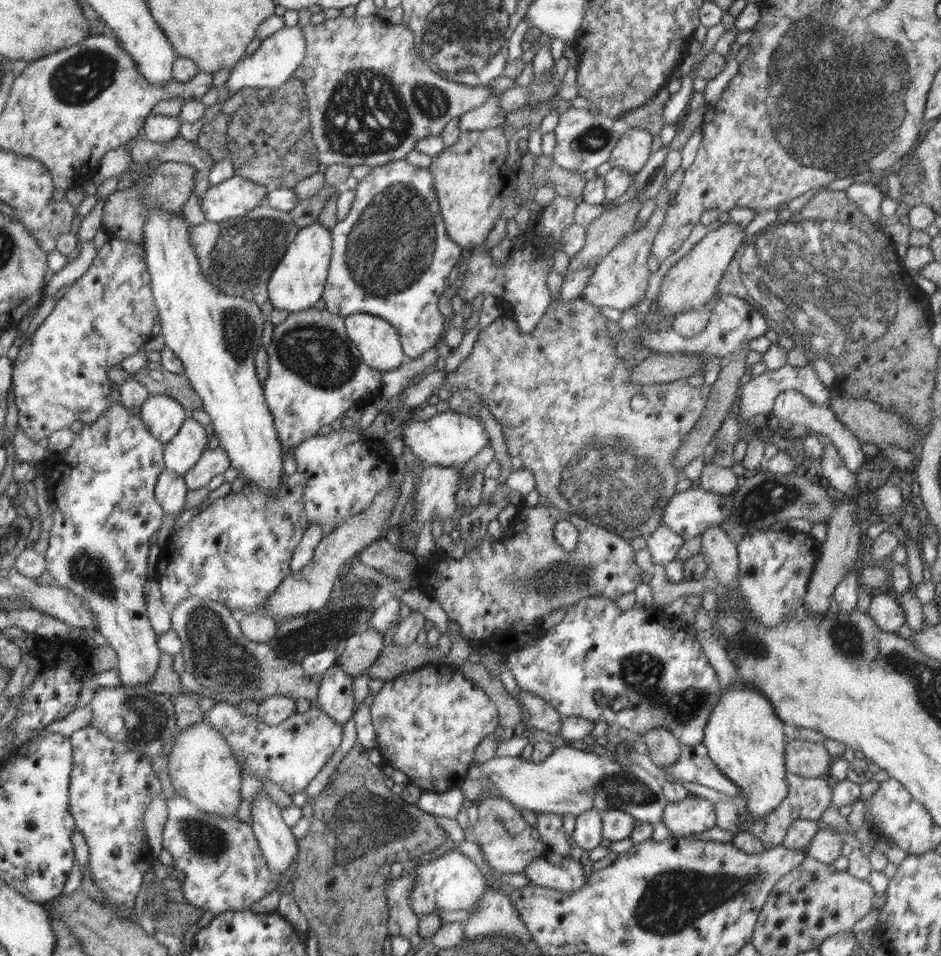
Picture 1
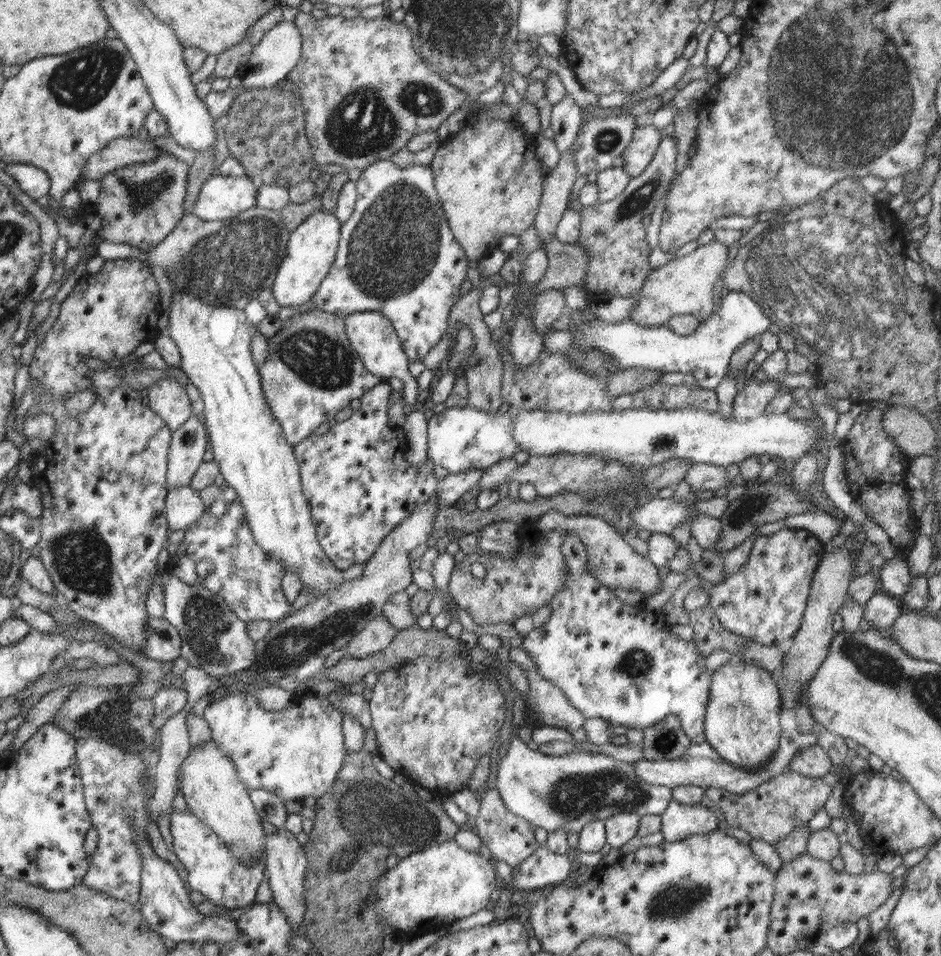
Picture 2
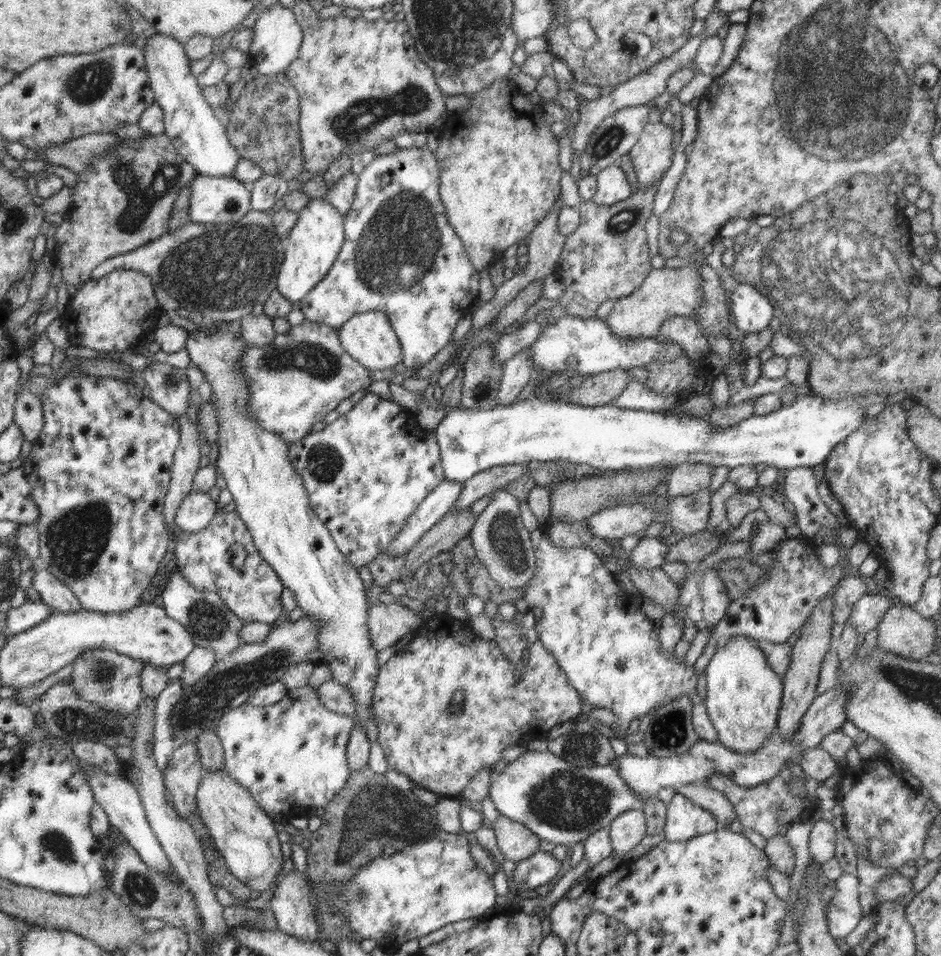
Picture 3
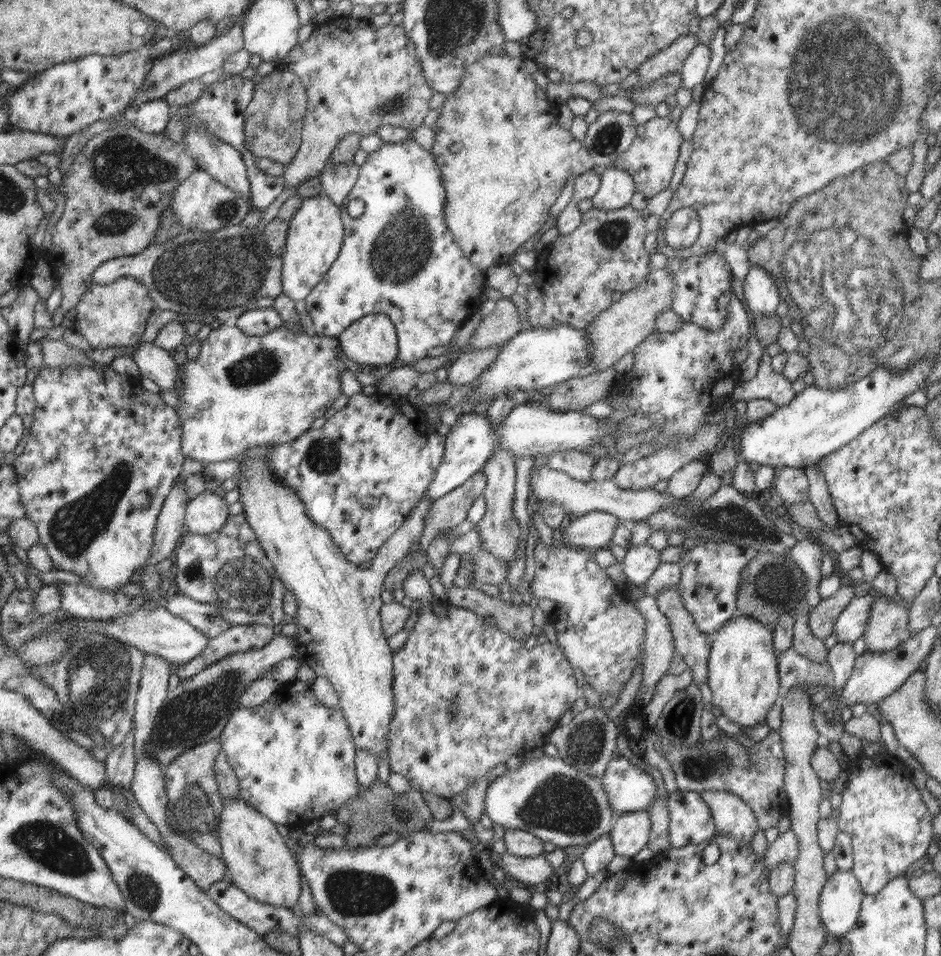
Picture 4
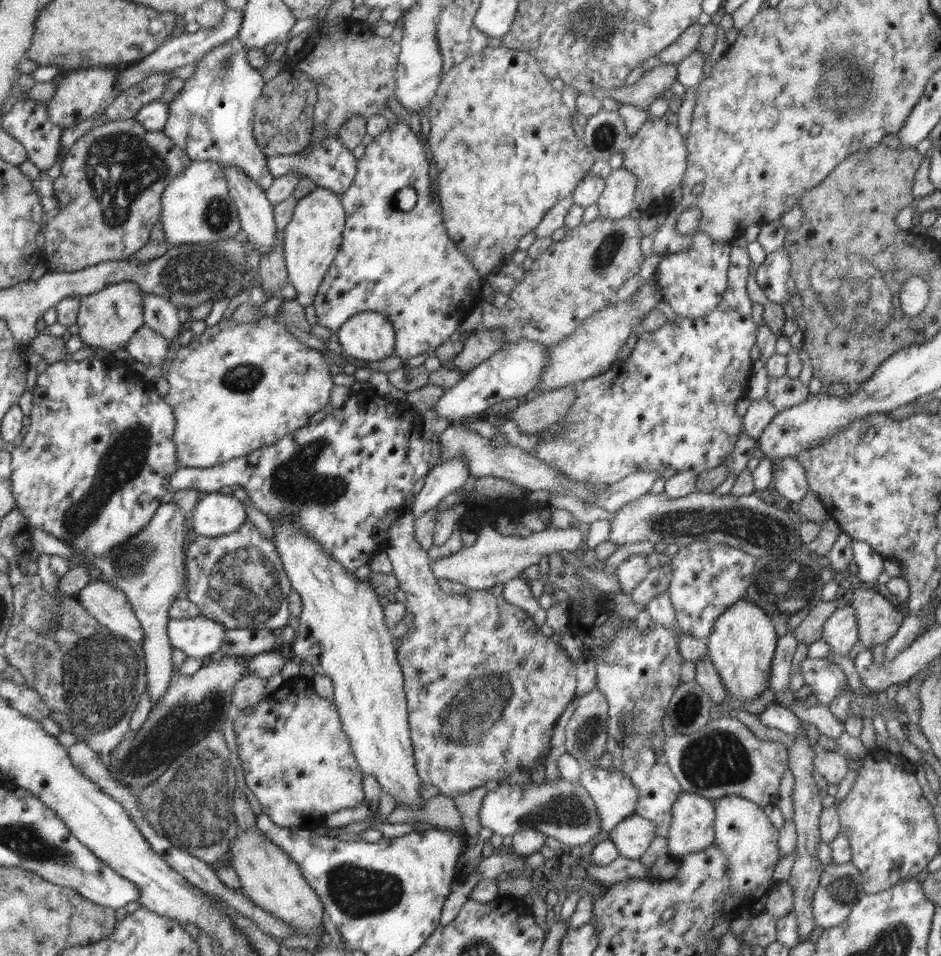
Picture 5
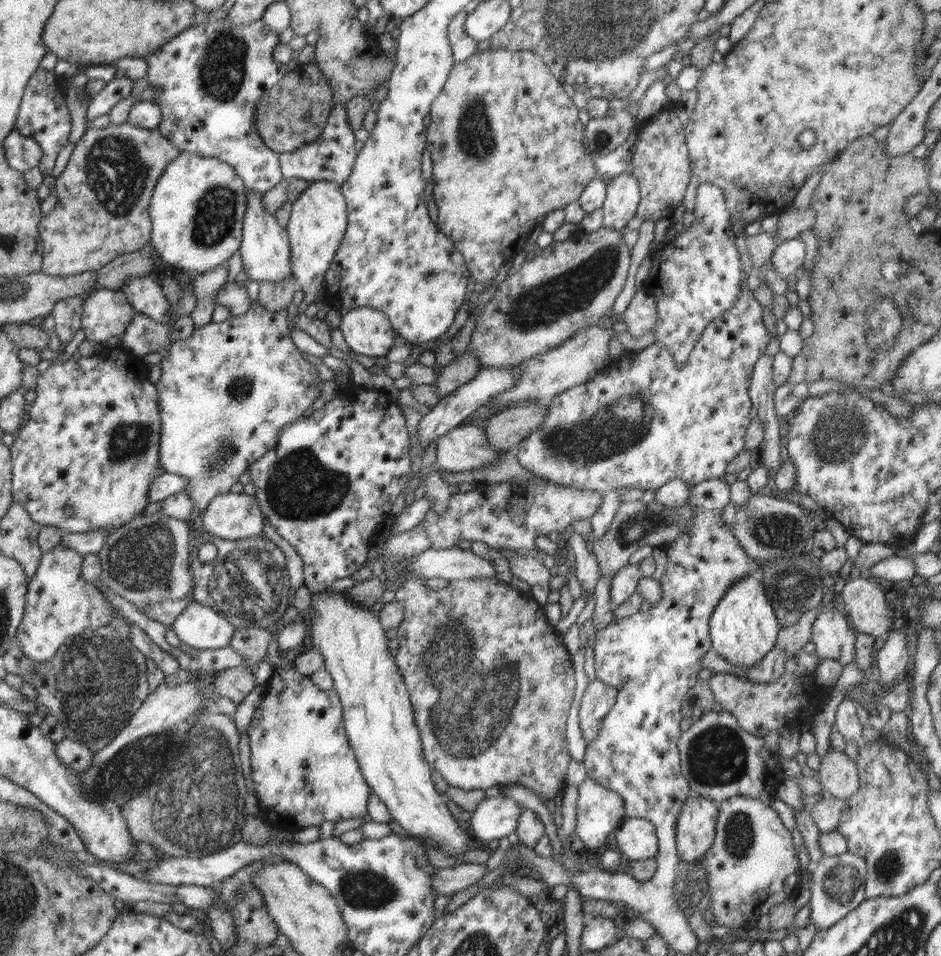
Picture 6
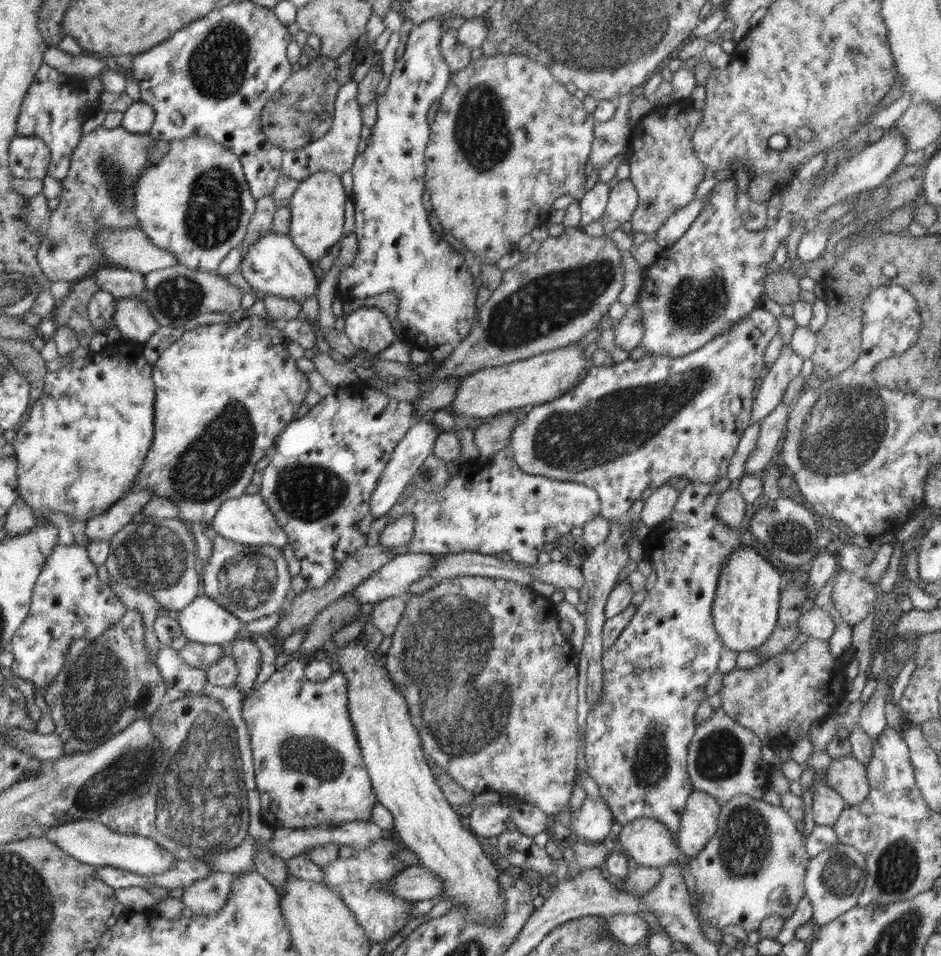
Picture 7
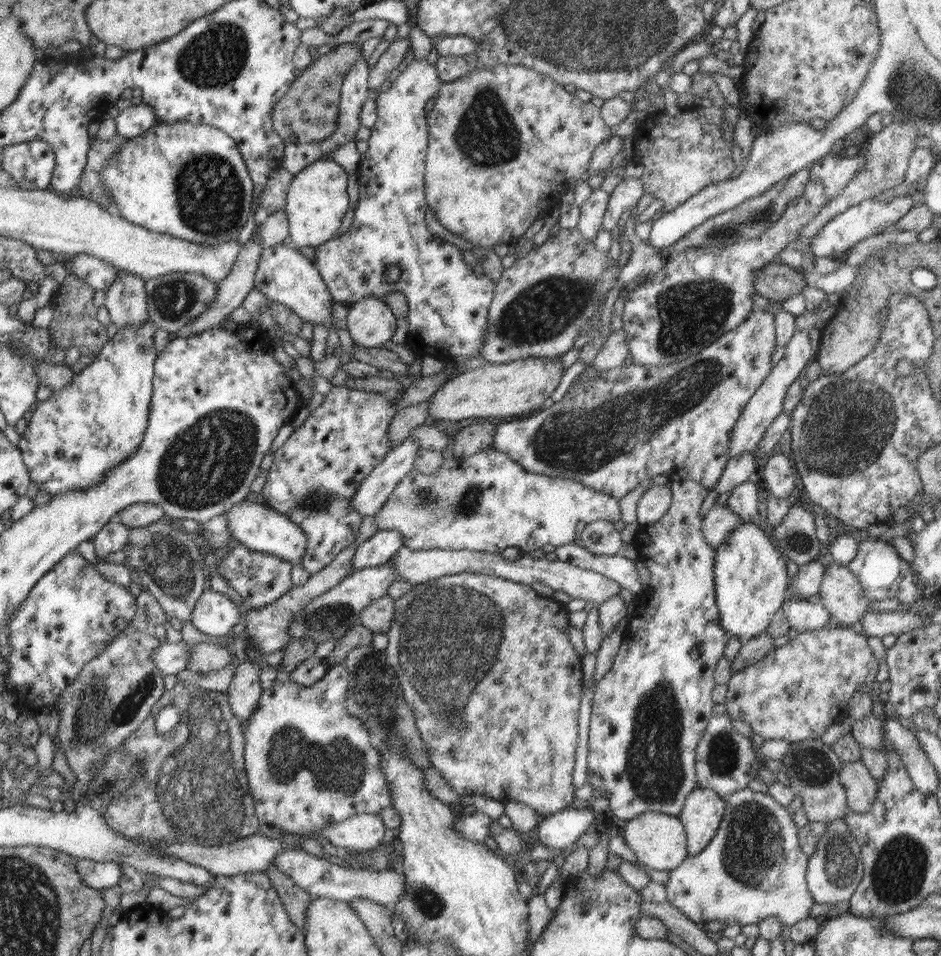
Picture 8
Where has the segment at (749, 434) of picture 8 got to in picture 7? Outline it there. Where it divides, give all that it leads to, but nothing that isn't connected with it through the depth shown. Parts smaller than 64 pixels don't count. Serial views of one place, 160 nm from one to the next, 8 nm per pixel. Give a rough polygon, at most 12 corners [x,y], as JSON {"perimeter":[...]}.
{"perimeter":[[783,346],[752,404],[761,423],[801,372],[804,359]]}

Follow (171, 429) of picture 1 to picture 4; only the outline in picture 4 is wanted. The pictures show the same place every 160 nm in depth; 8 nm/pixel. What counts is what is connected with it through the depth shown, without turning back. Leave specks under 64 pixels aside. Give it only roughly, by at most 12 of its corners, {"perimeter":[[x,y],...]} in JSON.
{"perimeter":[[143,343],[131,354],[141,377],[175,391],[173,353]]}

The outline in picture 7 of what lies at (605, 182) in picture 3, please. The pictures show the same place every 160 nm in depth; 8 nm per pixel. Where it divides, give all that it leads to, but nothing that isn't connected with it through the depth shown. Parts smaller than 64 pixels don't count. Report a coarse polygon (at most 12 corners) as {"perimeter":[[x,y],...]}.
{"perimeter":[[630,178],[609,190],[599,218],[607,234],[627,227],[639,196]]}

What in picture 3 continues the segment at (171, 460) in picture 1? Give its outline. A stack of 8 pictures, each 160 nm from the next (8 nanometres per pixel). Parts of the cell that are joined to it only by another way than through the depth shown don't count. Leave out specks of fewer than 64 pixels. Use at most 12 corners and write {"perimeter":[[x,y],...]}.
{"perimeter":[[178,419],[180,440],[163,513],[172,526],[199,470],[196,422]]}

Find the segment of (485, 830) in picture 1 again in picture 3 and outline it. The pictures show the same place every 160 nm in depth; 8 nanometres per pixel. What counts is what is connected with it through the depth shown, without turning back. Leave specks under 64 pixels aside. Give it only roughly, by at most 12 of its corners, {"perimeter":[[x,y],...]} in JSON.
{"perimeter":[[499,815],[492,824],[504,859],[533,856],[540,839],[526,826]]}

